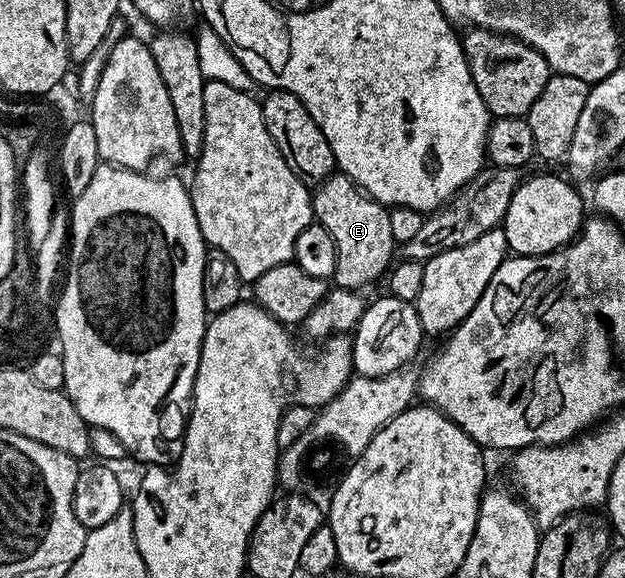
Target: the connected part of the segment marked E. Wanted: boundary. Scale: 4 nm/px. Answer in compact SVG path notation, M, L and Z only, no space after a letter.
M336 172L314 187L311 209L314 221L320 222L329 236L333 236L333 244L337 244L337 268L333 279L336 287L362 291L363 286L388 273L393 262L391 253L397 250L393 231L389 229L388 207L364 194L349 176Z

